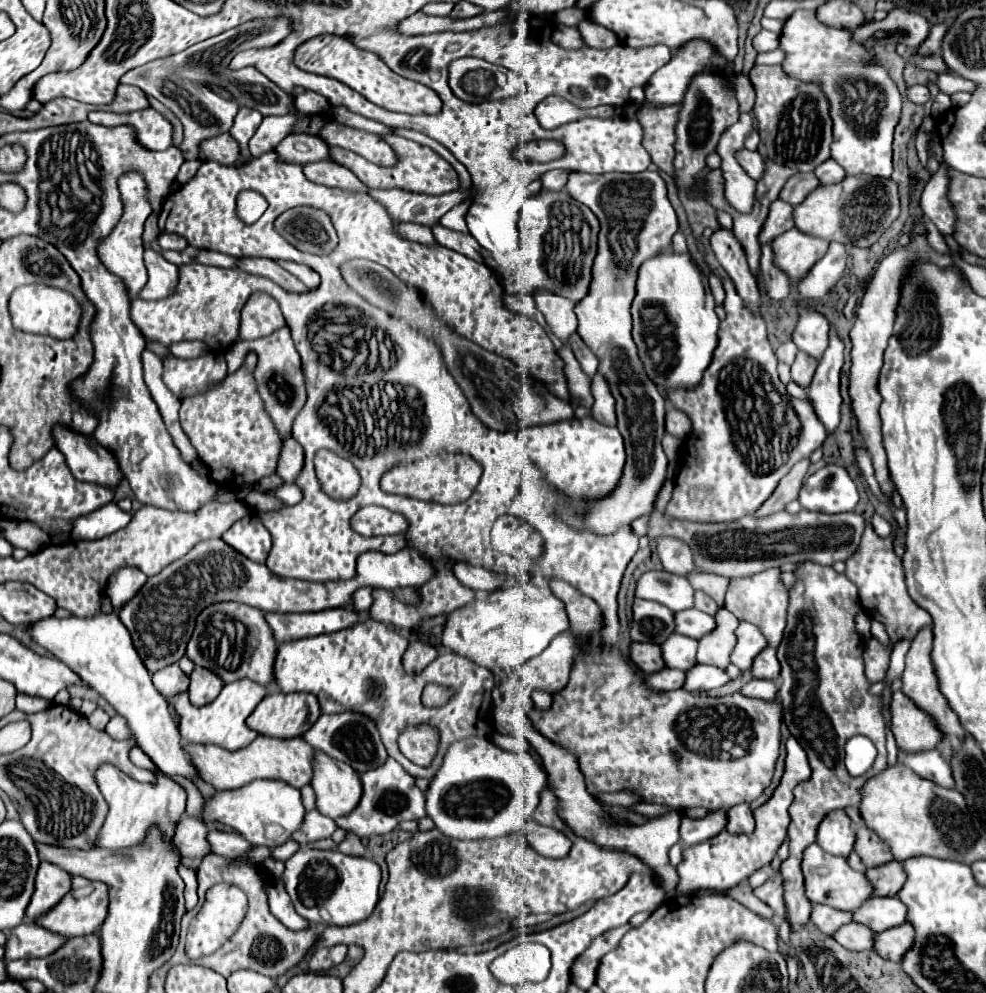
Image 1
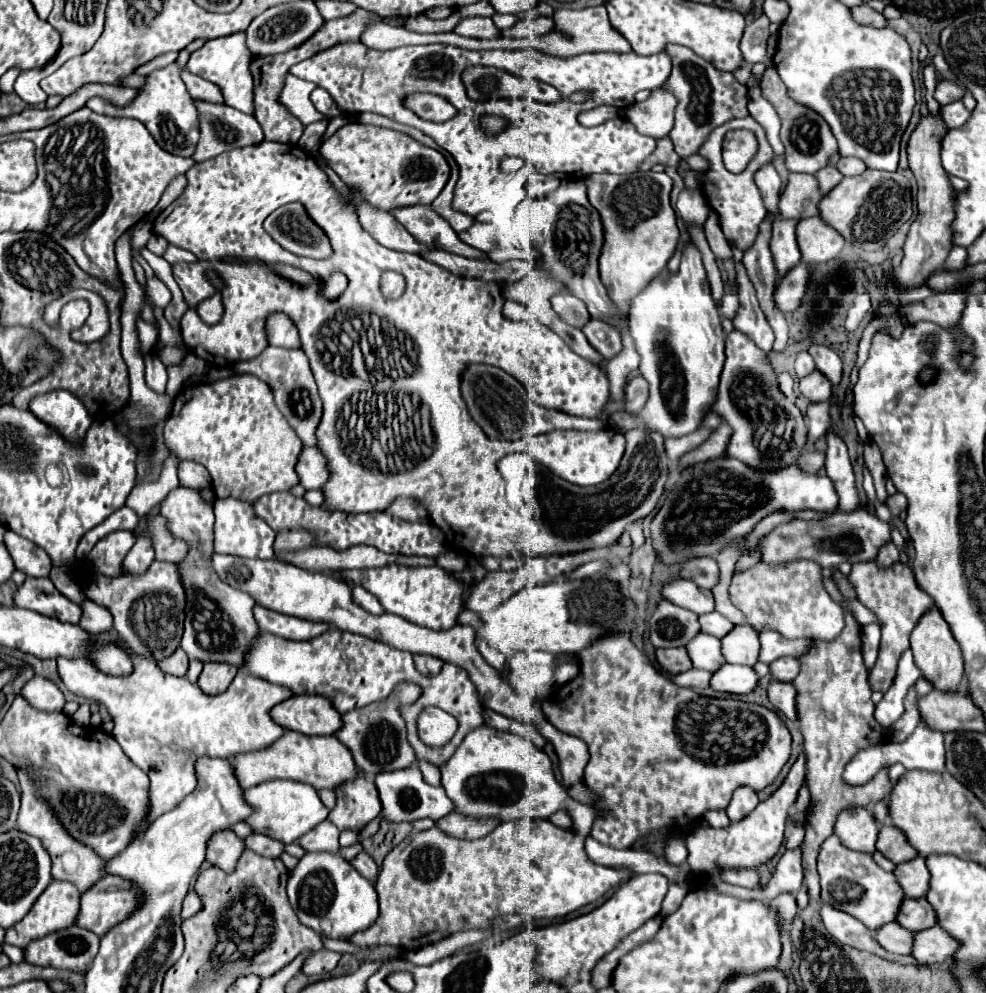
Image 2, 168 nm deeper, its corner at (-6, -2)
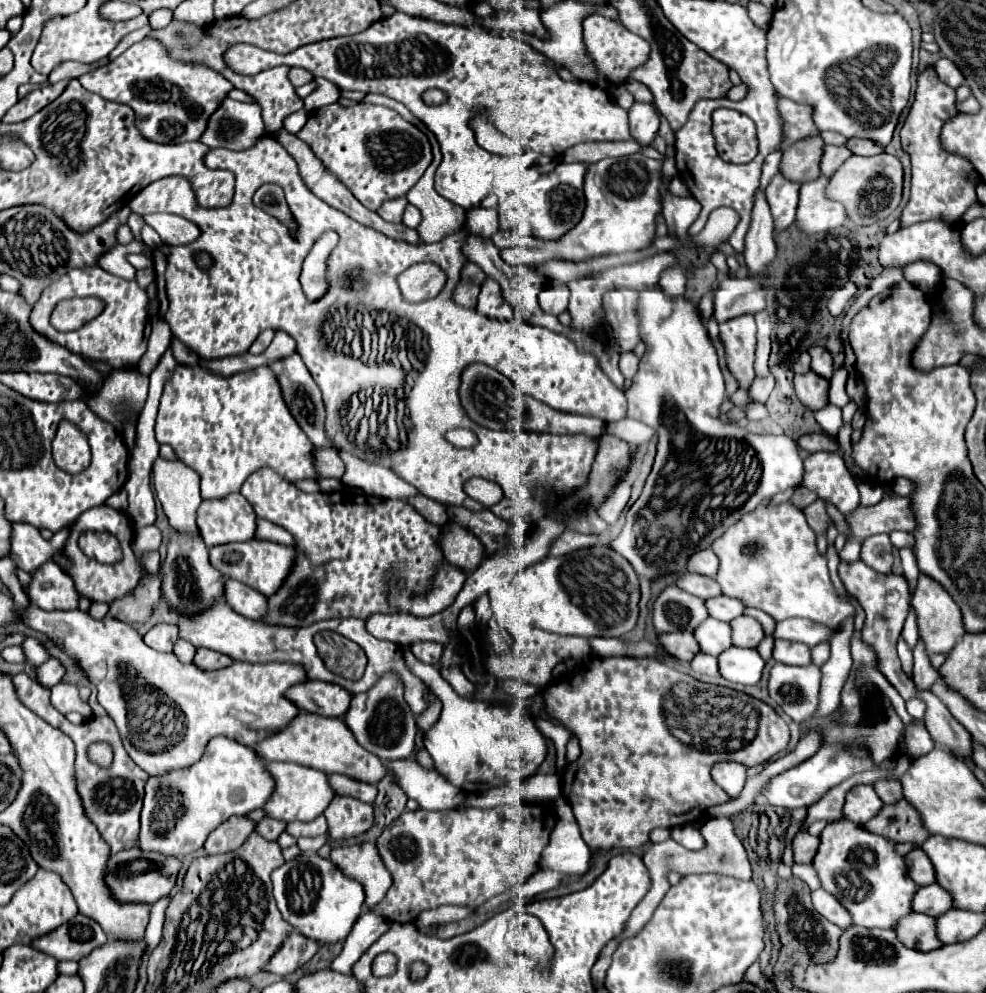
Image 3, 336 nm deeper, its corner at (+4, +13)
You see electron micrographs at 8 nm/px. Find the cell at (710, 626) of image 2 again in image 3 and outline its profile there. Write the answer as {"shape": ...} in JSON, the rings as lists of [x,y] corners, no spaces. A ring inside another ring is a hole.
{"shape":[[[718,595],[718,597],[706,601],[706,609],[710,609],[710,617],[714,617],[718,621],[732,621],[734,617],[742,615],[744,605],[738,599]]]}

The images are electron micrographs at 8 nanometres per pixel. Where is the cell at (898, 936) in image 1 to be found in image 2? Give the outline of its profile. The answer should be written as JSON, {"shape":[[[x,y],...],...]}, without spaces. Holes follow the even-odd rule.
{"shape":[[[934,926],[916,934],[916,948],[912,950],[912,956],[926,964],[946,962],[954,958],[958,948],[960,948],[960,940],[950,936],[944,928]]]}

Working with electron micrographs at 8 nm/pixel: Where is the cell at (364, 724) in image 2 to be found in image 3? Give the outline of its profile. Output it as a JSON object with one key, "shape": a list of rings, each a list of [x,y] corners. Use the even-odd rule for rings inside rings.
{"shape":[[[388,671],[384,673],[374,687],[370,687],[364,693],[352,695],[350,709],[344,715],[344,723],[350,731],[354,731],[354,739],[358,745],[362,745],[366,751],[374,753],[382,761],[394,761],[394,759],[406,759],[414,751],[414,737],[416,737],[416,721],[414,715],[404,701],[404,685],[402,679]]]}

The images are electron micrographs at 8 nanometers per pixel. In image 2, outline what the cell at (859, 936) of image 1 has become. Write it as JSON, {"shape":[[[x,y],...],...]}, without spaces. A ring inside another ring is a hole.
{"shape":[[[886,924],[874,936],[888,952],[912,954],[912,942],[914,942],[916,932],[910,932],[910,930],[902,928],[900,924]]]}

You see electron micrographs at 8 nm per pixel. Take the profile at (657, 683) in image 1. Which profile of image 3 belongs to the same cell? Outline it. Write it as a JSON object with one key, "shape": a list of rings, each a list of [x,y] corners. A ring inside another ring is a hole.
{"shape":[[[698,653],[698,657],[694,657],[694,661],[690,661],[692,671],[694,673],[702,673],[702,675],[718,675],[718,661],[712,655],[706,653]]]}

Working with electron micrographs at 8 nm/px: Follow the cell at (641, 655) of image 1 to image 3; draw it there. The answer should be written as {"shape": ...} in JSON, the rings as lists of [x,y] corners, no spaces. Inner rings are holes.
{"shape":[[[662,633],[658,635],[658,641],[668,655],[680,661],[690,661],[700,651],[692,633]]]}

